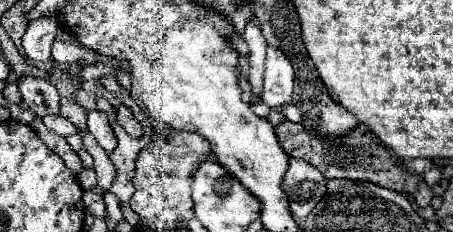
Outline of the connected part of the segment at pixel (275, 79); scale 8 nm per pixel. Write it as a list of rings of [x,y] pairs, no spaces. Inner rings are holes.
[[[269,46],[267,60],[265,60],[265,72],[263,72],[261,100],[269,108],[283,108],[291,104],[293,84],[295,84],[295,70],[289,58],[281,50]]]

